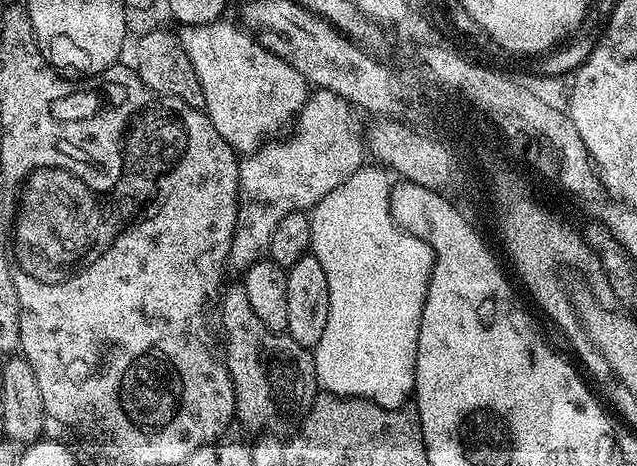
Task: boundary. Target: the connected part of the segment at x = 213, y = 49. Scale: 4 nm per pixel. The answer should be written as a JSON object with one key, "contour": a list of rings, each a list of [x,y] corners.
{"contour":[[[226,20],[185,26],[180,40],[196,67],[200,87],[204,87],[204,112],[212,127],[224,135],[235,153],[249,155],[277,138],[278,132],[297,118],[312,89],[292,63],[267,49],[249,29]]]}

